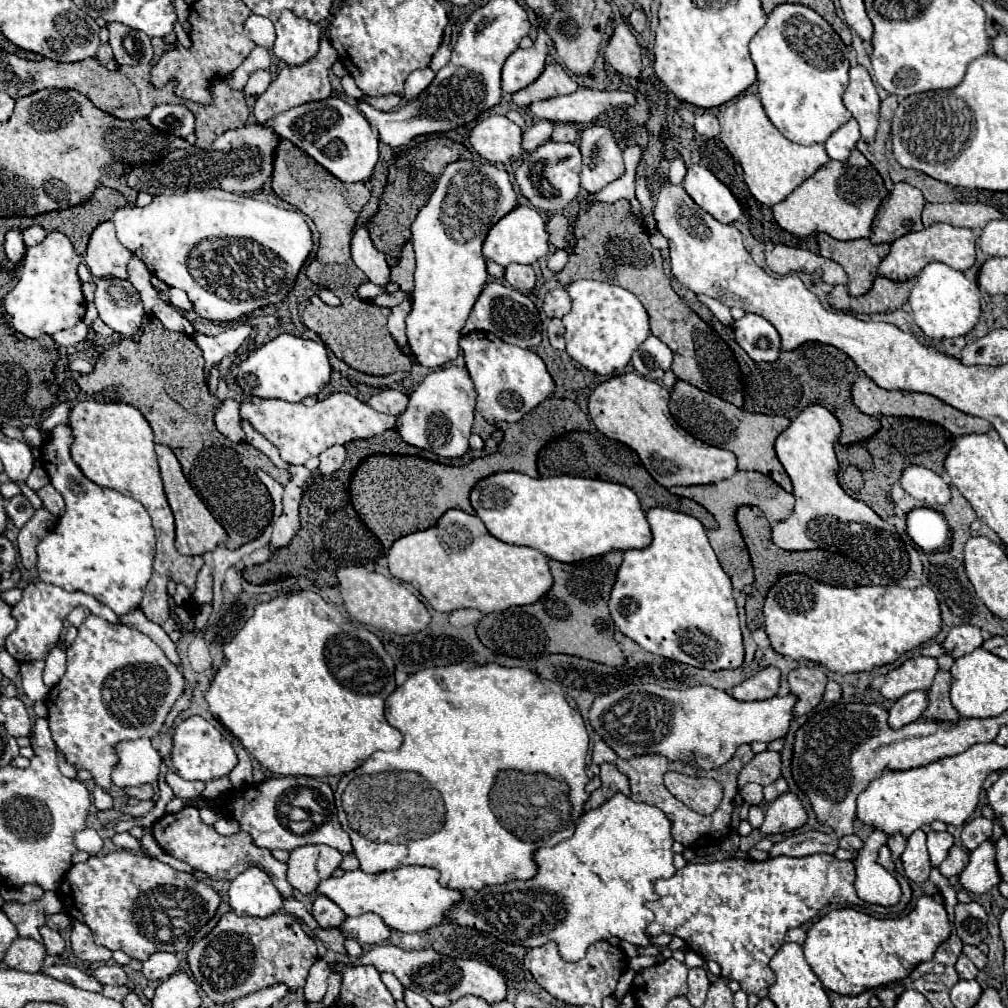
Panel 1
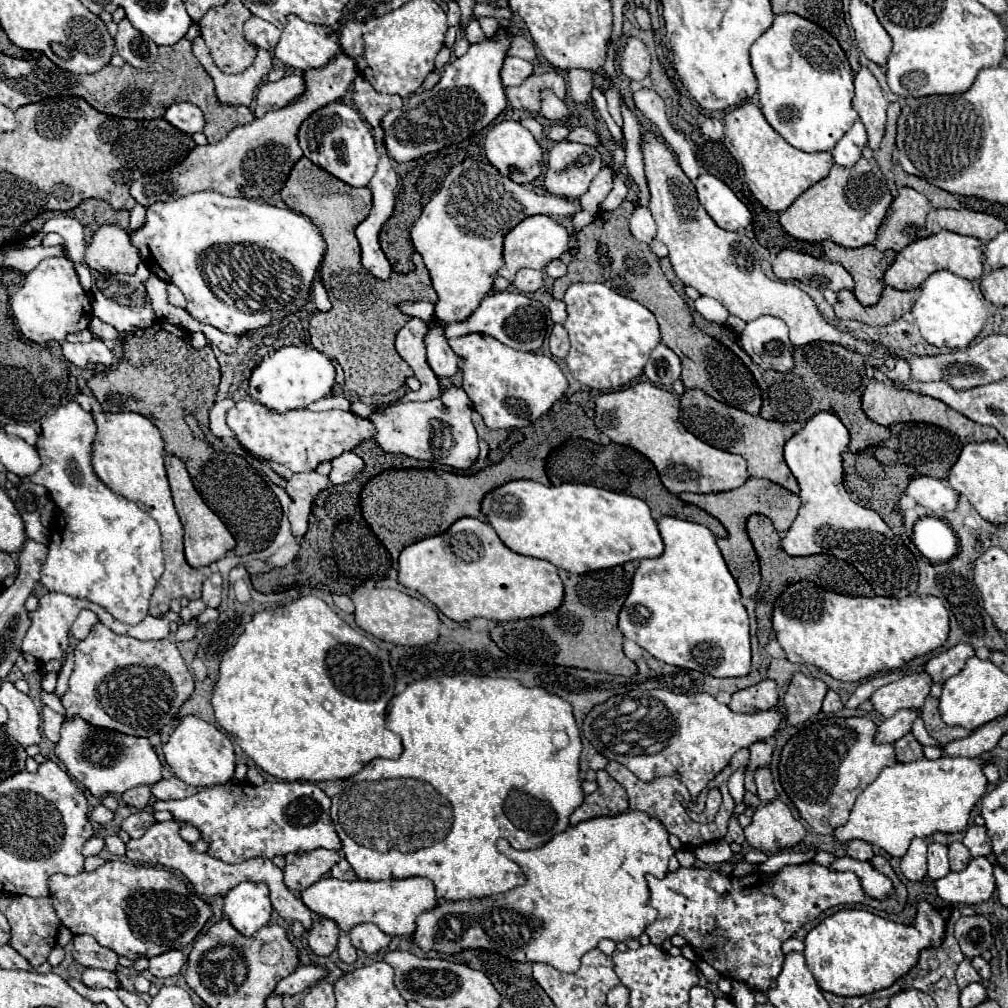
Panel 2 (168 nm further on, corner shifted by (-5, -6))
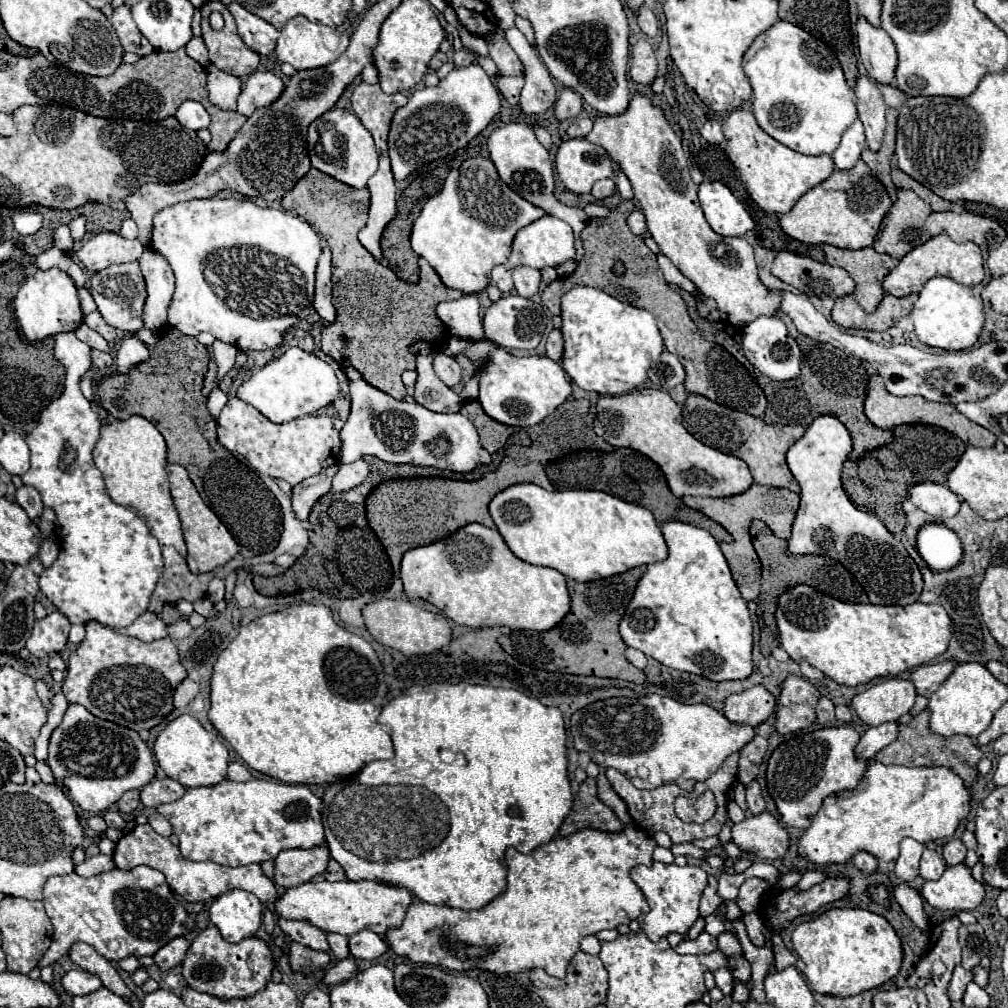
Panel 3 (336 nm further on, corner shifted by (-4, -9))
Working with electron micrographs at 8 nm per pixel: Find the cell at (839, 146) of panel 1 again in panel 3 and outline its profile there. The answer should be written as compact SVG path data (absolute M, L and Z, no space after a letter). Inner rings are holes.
M855 121L855 123L845 131L845 135L843 135L843 139L841 139L841 143L839 143L839 147L837 147L835 153L831 155L835 167L837 167L837 169L843 169L843 171L849 171L849 169L857 163L857 159L859 159L861 151L865 149L865 145L867 145L867 143L865 143L865 133L863 133L863 123L861 123L861 121Z

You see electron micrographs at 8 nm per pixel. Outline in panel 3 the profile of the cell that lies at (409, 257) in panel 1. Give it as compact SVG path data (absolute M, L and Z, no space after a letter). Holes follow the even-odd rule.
M309 169L309 173L305 177L301 177L297 181L297 185L285 193L283 197L283 209L303 217L329 245L331 253L333 253L333 307L337 309L337 317L335 321L327 327L321 327L321 351L325 355L329 355L341 365L343 369L343 361L349 361L353 369L357 369L361 373L361 377L377 387L379 391L391 395L393 399L405 399L405 385L401 381L401 373L405 369L413 369L415 367L415 357L411 357L407 345L415 339L427 339L431 343L441 343L443 339L447 339L447 329L445 325L437 319L435 315L435 305L441 301L455 301L461 297L459 291L447 289L441 281L439 275L431 269L431 265L422 257L418 259L419 264L419 281L417 283L407 283L395 277L395 273L375 261L371 257L371 253L367 253L367 249L363 249L363 245L357 239L357 231L367 223L367 211L369 211L369 191L367 189L353 189L317 169Z

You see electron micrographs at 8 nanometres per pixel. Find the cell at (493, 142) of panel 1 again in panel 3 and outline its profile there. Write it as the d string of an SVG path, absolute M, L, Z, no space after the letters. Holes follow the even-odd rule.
M509 123L509 125L503 125L499 129L495 129L487 141L487 149L489 149L489 155L491 155L491 161L495 163L497 171L499 171L499 177L515 191L519 193L523 199L531 201L533 205L545 209L549 215L555 215L563 221L567 221L575 233L575 237L579 237L579 233L583 231L583 227L587 225L587 215L583 209L577 209L577 207L567 207L563 205L561 201L557 201L553 197L553 189L555 189L555 183L553 183L553 165L551 165L551 159L549 159L549 153L547 149L537 141L531 125L525 125L525 123Z

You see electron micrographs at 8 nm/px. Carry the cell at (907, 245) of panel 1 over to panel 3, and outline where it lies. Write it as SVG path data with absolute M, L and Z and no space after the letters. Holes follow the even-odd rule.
M925 219L925 225L923 225L923 243L921 244L923 245L909 251L899 261L899 265L883 279L885 293L891 293L895 297L905 297L905 295L911 295L911 293L919 293L921 287L931 277L937 277L937 275L949 277L949 279L953 279L957 283L963 283L963 285L977 285L977 283L983 281L985 271L983 271L983 257L981 257L979 245L975 245L975 243L955 243L945 233L933 237L927 231L927 219Z

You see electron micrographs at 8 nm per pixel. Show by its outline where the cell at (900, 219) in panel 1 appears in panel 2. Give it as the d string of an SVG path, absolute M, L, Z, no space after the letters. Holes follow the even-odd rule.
M898 188L898 198L888 208L888 214L878 230L874 246L878 250L900 252L908 244L926 238L924 220L930 212L930 202L914 188Z

